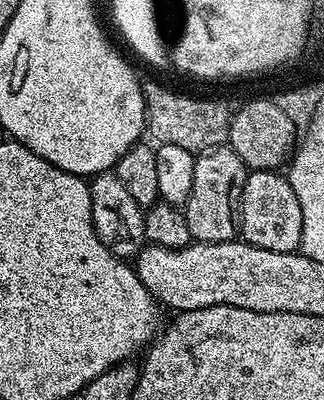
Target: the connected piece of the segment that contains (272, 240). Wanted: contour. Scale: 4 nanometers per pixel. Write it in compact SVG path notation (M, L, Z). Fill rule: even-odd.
M276 170L249 171L242 186L239 235L249 244L262 246L262 250L295 252L299 249L302 238L302 206L287 175Z

